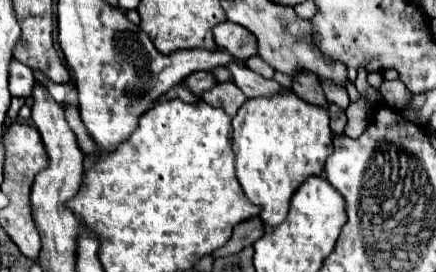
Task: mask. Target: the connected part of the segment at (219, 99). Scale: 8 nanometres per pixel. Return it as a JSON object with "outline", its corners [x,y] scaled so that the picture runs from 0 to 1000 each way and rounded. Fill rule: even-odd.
{"outline":[[[521,298],[521,305],[493,305],[493,320],[470,335],[461,364],[489,393],[511,393],[534,430],[567,357],[530,298]]]}

